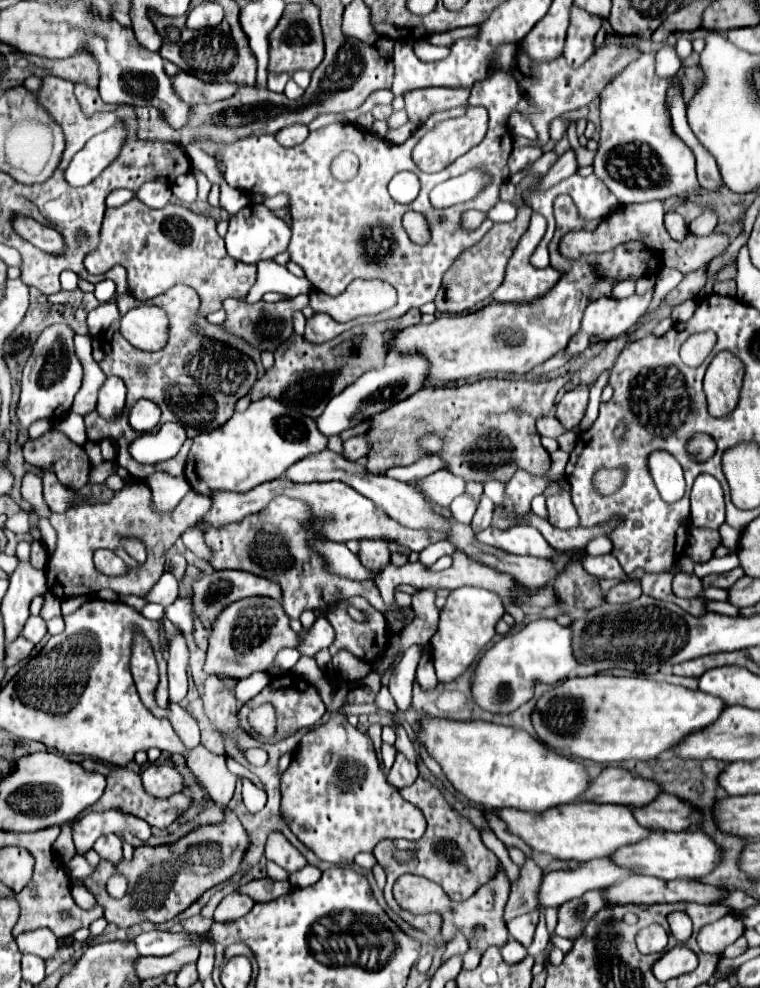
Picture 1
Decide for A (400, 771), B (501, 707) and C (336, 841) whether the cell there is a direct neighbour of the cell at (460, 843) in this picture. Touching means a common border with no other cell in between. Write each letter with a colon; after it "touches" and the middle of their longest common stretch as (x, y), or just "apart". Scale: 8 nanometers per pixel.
A: touches (409, 784)
B: apart
C: touches (420, 811)

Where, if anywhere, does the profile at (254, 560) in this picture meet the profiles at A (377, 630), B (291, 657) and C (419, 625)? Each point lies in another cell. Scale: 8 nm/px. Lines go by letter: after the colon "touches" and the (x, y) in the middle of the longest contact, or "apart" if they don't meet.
A: touches (364, 599)
B: apart
C: touches (413, 617)

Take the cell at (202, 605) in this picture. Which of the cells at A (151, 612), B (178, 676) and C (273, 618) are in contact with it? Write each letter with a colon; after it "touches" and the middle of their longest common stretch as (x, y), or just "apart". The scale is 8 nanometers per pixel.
A: apart
B: apart
C: touches (243, 599)

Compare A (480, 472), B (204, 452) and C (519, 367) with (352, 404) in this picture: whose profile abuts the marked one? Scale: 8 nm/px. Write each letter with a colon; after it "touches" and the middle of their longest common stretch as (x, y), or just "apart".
A: touches (406, 398)
B: touches (319, 429)
C: touches (420, 355)

